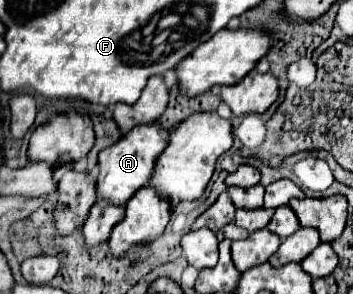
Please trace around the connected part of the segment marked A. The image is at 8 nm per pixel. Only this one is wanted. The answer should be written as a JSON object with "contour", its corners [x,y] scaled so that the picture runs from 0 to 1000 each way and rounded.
{"contour":[[[445,418],[433,425],[394,425],[360,459],[348,459],[331,486],[309,493],[280,520],[280,602],[275,602],[275,670],[297,677],[320,697],[354,697],[394,636],[416,629],[439,541],[456,527],[473,486],[473,446],[456,439]]]}

